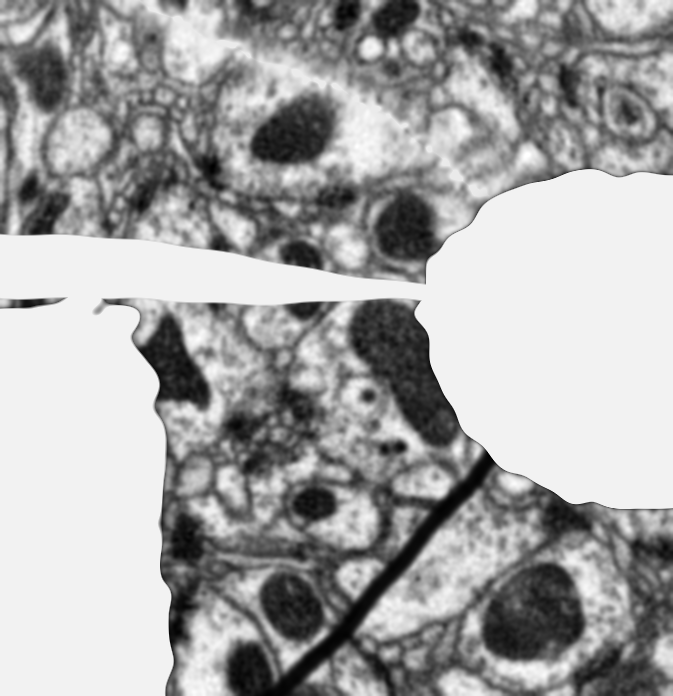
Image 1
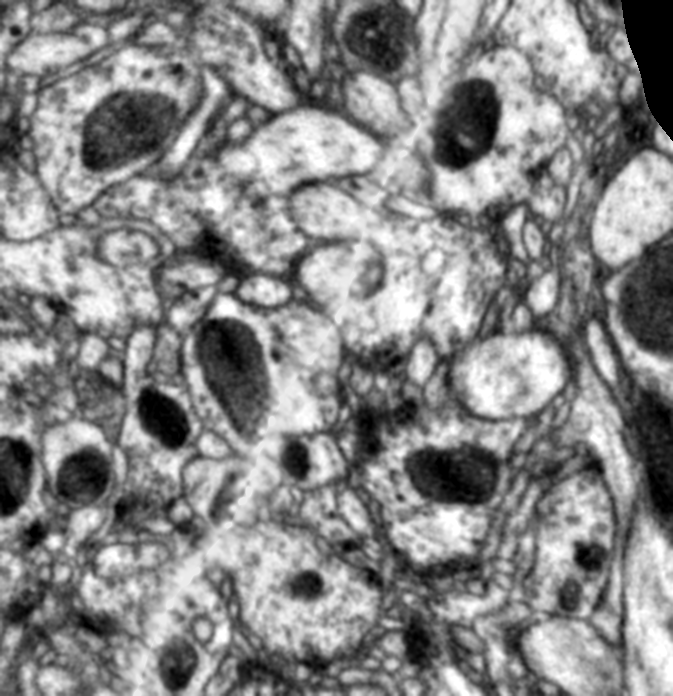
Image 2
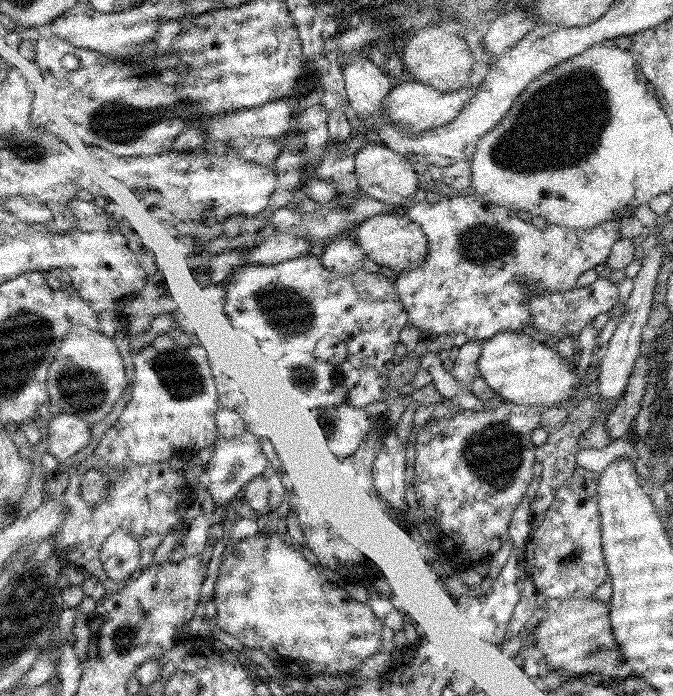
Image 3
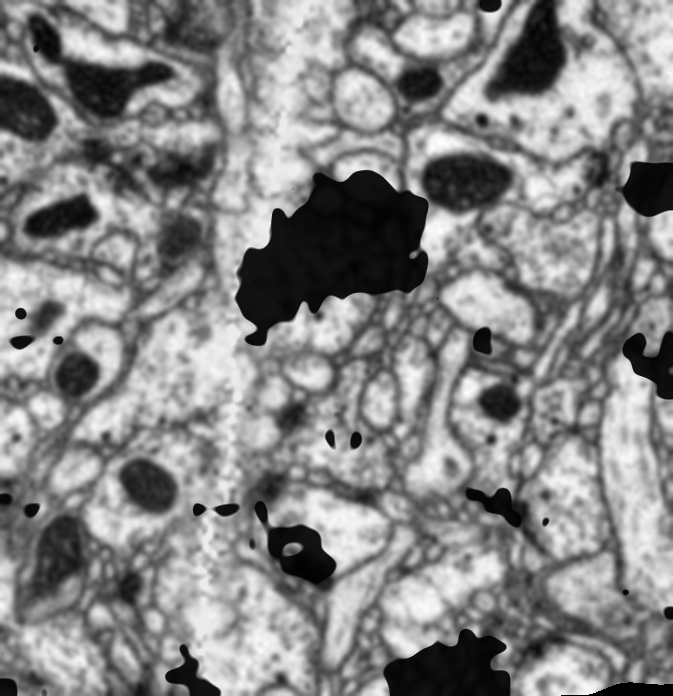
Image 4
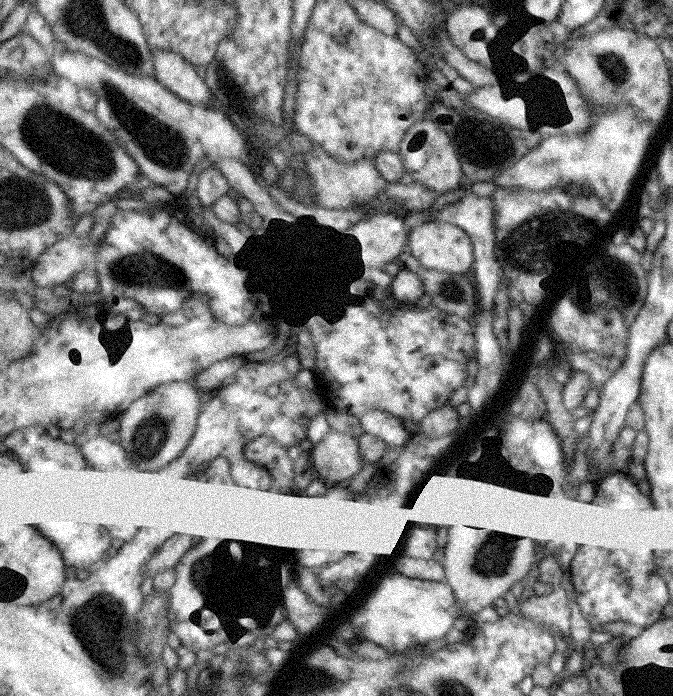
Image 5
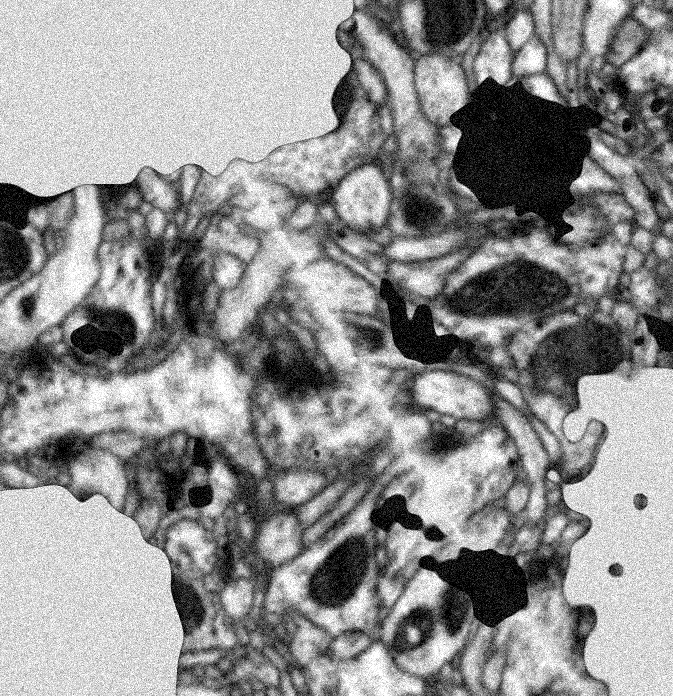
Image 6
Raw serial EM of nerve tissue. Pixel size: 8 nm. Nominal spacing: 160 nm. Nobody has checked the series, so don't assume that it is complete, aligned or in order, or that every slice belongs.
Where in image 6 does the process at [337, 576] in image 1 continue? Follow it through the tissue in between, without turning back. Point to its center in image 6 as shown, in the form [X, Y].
[363, 200]

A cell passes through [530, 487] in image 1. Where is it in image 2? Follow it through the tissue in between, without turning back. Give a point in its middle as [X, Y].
[131, 249]

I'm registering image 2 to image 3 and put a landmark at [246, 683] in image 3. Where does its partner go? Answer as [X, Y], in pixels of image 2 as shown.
[288, 687]

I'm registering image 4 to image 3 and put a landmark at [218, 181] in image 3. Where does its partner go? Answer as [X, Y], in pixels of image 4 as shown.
[195, 139]

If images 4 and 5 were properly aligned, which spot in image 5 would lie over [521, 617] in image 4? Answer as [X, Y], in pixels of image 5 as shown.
[571, 688]

